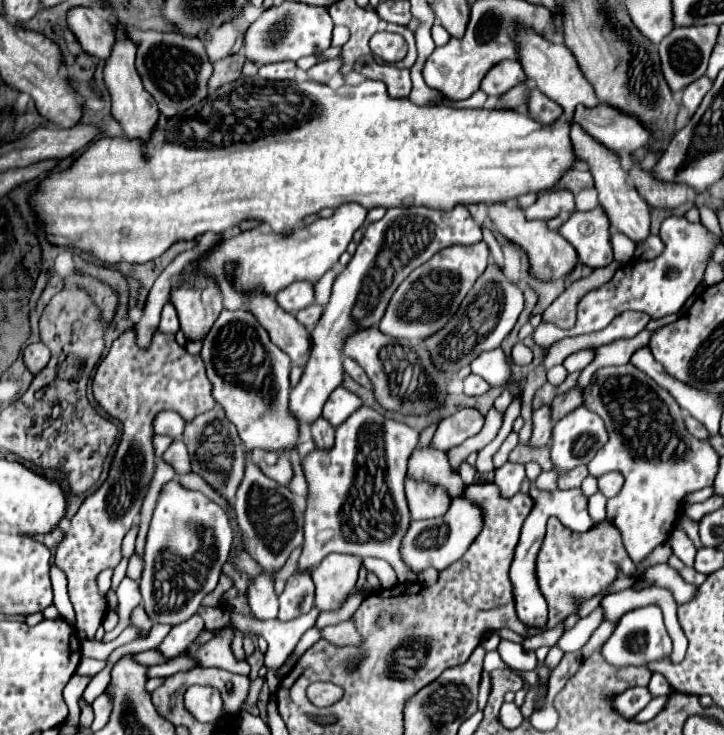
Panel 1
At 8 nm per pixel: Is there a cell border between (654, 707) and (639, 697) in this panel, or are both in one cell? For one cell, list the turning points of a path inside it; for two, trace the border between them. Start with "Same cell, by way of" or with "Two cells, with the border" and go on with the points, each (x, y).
Two cells, with the border (634, 720), (635, 715), (637, 715), (639, 711), (642, 711), (652, 701), (652, 698)

